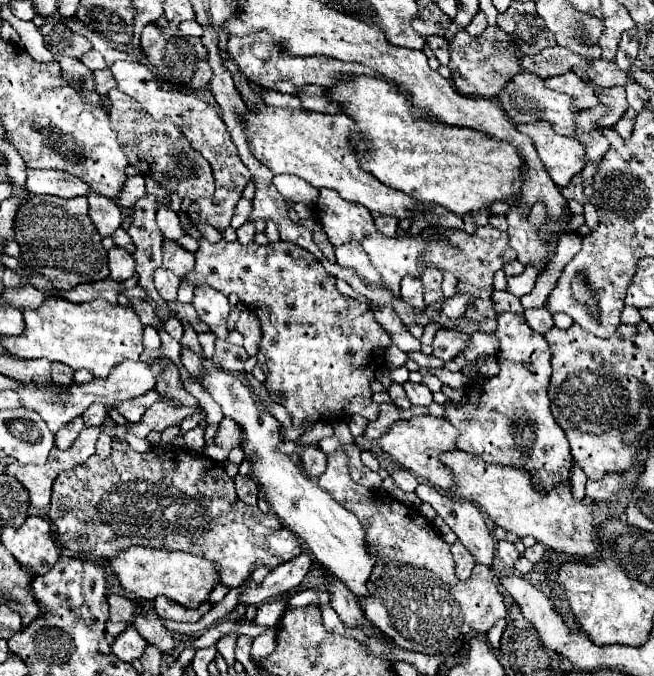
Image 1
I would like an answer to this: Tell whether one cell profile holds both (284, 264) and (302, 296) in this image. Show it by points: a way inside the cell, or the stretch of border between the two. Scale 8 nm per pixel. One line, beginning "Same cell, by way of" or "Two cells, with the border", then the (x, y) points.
Same cell, by way of (299, 277)

